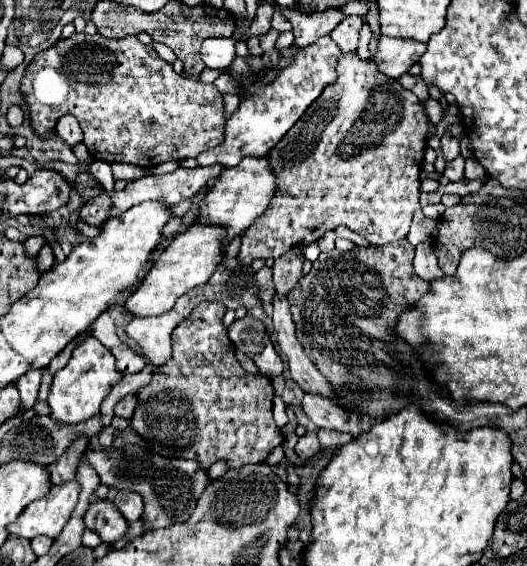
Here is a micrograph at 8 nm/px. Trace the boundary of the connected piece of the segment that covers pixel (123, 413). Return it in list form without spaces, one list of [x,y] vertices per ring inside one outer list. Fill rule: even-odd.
[[[125,395],[125,397],[115,405],[115,415],[129,419],[129,417],[133,417],[135,405],[137,405],[137,395]]]

